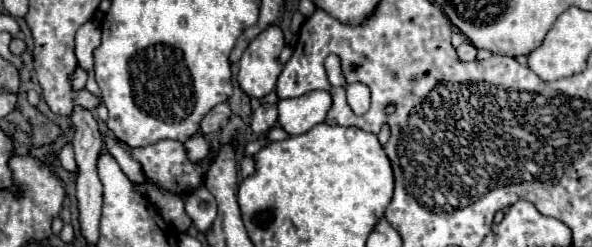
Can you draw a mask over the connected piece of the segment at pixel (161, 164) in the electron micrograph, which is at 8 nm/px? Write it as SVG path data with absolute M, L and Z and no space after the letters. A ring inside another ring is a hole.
M161 139L161 141L153 143L153 145L135 147L135 149L129 147L127 143L121 143L121 147L123 147L135 161L141 163L143 173L145 173L145 177L147 177L149 183L157 185L157 187L163 189L163 191L169 191L169 193L173 193L173 195L179 195L179 197L183 197L183 195L187 195L187 193L193 193L193 191L197 191L197 189L203 185L203 177L205 177L205 173L209 171L209 165L211 165L211 161L213 161L214 158L213 147L211 147L209 155L207 155L201 163L193 163L193 161L187 157L185 145L183 145L181 141L173 141L173 139Z

